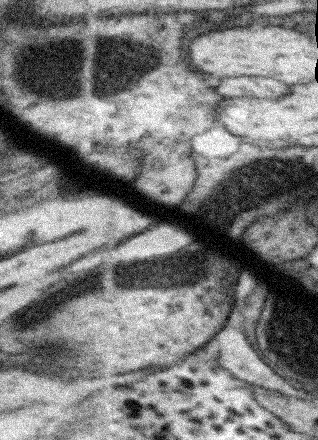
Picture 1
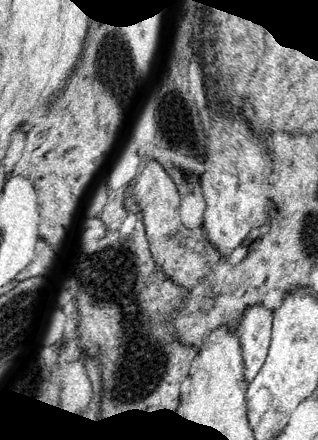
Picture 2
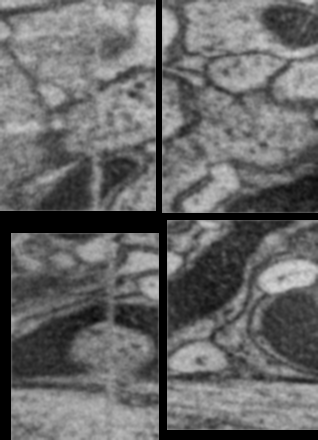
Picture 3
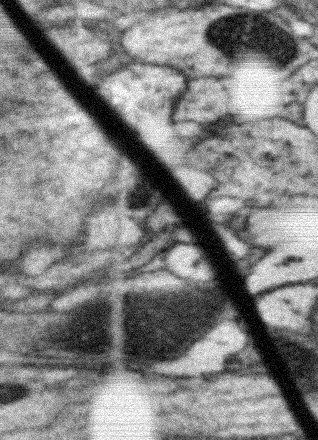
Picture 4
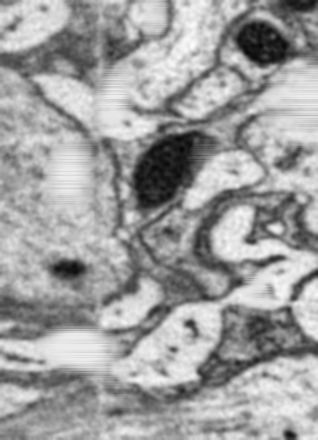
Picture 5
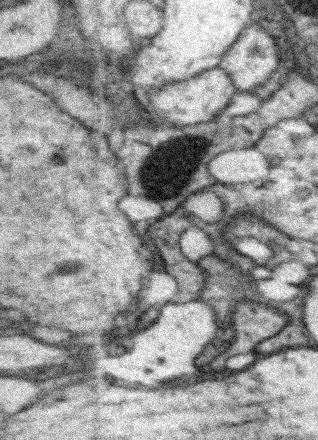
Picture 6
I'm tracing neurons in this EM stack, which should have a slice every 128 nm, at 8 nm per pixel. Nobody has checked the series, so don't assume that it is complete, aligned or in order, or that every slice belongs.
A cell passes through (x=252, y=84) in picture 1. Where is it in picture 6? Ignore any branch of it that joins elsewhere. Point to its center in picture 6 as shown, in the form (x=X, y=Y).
(x=197, y=101)

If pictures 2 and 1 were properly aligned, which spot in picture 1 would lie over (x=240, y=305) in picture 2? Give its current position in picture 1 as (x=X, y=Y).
(x=209, y=111)

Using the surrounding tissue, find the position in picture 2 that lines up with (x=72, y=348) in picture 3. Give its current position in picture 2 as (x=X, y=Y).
(x=103, y=103)

